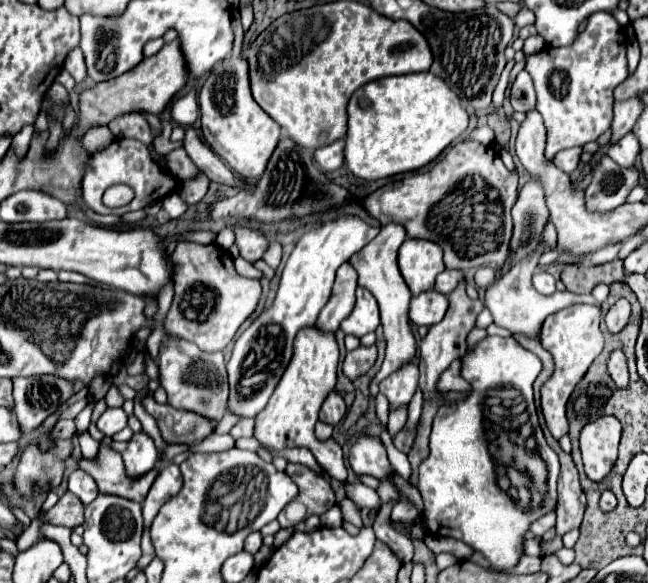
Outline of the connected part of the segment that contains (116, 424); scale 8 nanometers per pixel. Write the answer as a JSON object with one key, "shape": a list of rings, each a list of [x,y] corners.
{"shape":[[[108,408],[98,420],[98,428],[102,428],[104,434],[112,436],[112,434],[120,432],[126,426],[126,422],[128,422],[128,416],[124,414],[122,408]]]}

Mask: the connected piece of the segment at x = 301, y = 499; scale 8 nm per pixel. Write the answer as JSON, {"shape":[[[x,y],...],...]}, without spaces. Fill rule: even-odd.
{"shape":[[[288,464],[286,474],[300,486],[300,494],[280,512],[278,522],[282,528],[296,526],[312,514],[324,514],[336,504],[336,494],[324,474],[318,474],[304,464]]]}

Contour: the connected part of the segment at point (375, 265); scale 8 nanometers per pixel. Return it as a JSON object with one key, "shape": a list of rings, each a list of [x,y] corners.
{"shape":[[[386,224],[386,226],[382,226],[380,234],[368,246],[364,246],[360,252],[356,252],[350,258],[350,264],[358,272],[358,286],[370,290],[380,306],[386,354],[384,354],[384,362],[382,362],[382,368],[378,370],[376,378],[390,376],[392,372],[400,370],[400,366],[410,364],[412,358],[416,356],[416,340],[414,340],[414,334],[410,328],[410,318],[408,318],[408,304],[412,300],[412,294],[398,270],[398,264],[396,264],[398,248],[404,240],[406,240],[406,232],[400,224]]]}

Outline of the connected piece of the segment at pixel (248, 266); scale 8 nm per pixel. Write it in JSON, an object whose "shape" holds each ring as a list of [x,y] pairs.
{"shape":[[[241,256],[234,259],[234,266],[238,274],[245,277],[255,279],[260,279],[263,277],[263,274],[260,270],[256,269],[252,263],[246,261]]]}

